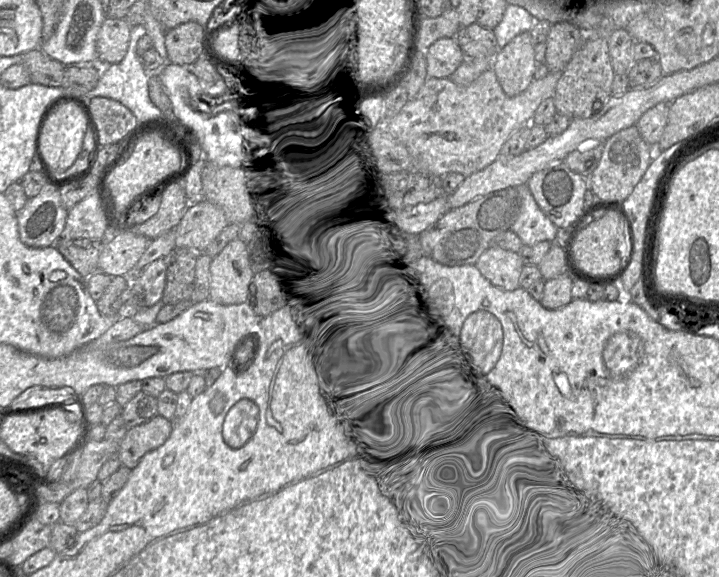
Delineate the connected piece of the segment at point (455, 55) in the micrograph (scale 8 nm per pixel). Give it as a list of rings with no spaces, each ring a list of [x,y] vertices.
[[[456,37],[437,40],[425,52],[425,79],[445,79],[462,63]]]

